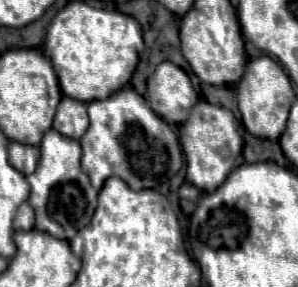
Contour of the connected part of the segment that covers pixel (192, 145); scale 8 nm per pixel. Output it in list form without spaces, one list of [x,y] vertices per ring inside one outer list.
[[[199,101],[195,109],[191,109],[189,119],[179,126],[179,140],[186,163],[186,181],[201,191],[215,191],[229,171],[233,169],[235,157],[241,153],[241,137],[237,133],[237,121],[231,111],[211,105],[207,101]]]

